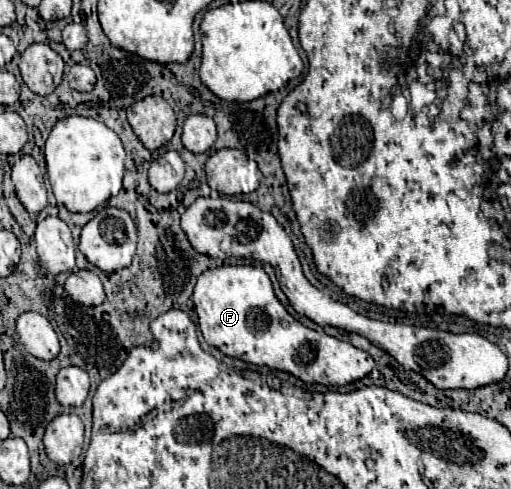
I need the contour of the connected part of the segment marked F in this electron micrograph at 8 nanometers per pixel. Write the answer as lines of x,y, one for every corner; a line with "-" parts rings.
220,266
208,268
194,286
194,310
206,342
222,354
294,374
308,384
344,386
368,376
374,360
350,342
320,334
294,320
280,304
264,268

